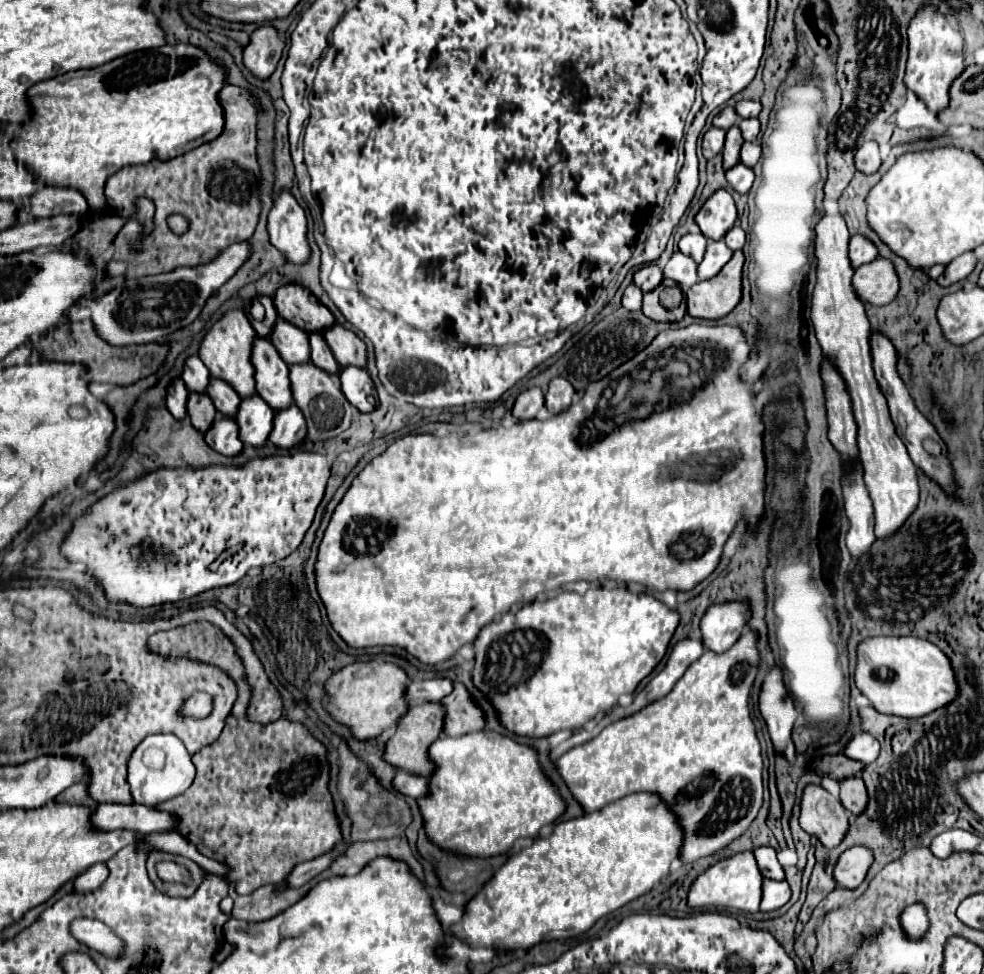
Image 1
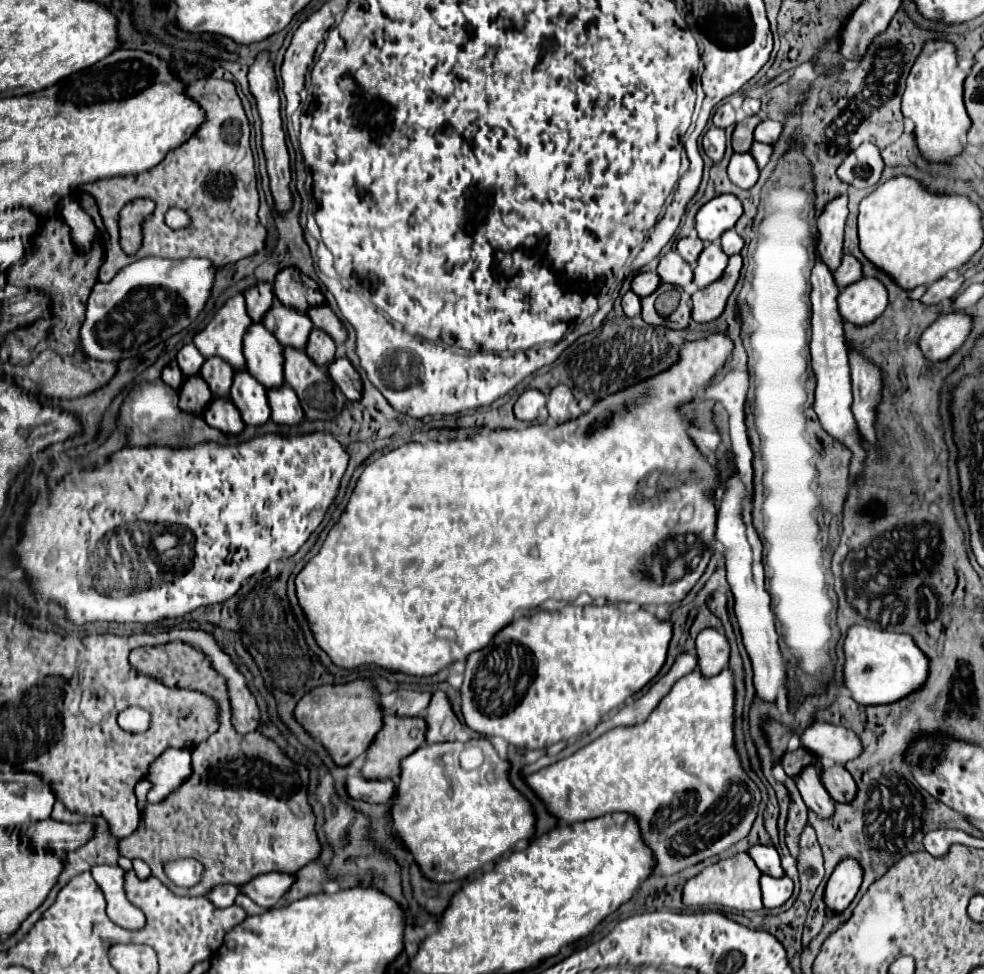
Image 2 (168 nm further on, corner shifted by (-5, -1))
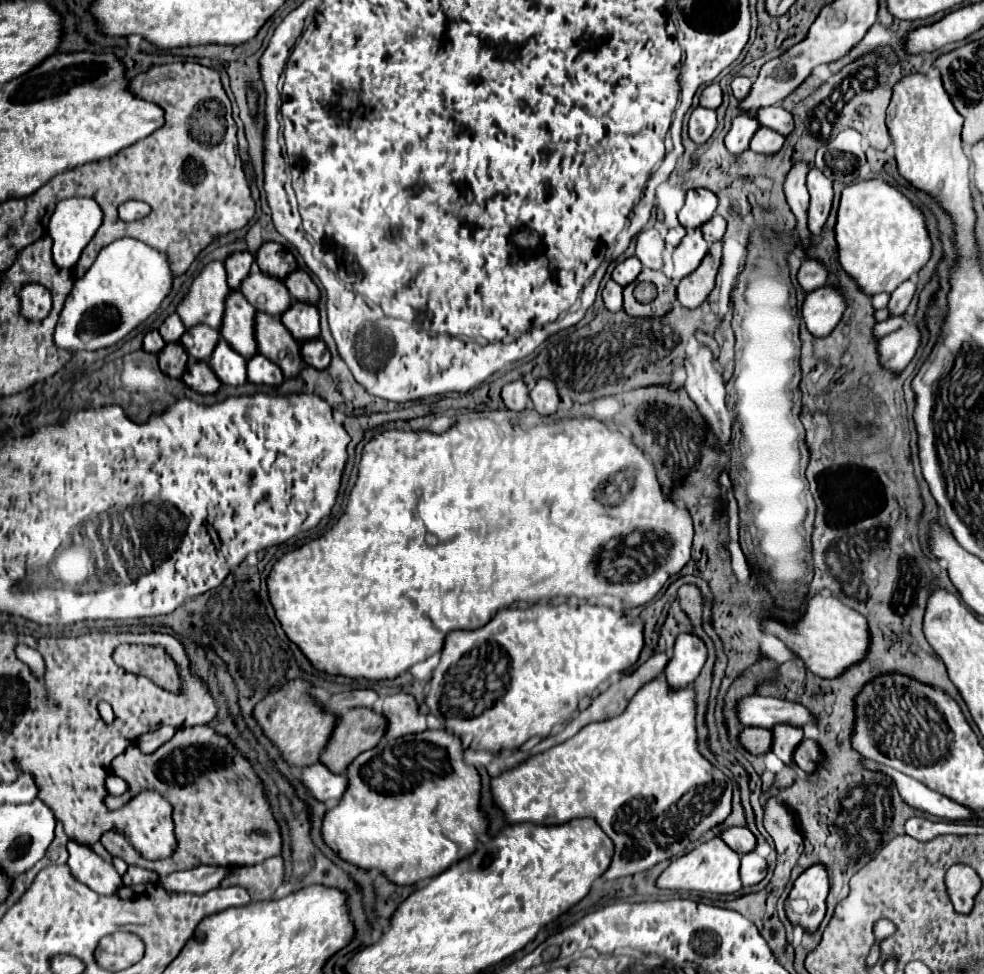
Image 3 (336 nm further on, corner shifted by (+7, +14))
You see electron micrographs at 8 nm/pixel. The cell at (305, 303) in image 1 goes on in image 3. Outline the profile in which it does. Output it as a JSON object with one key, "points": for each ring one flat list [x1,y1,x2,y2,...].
{"points":[[276,242,262,244,262,248,256,252,256,264,262,272,278,278,284,278,292,270,296,270,296,260,292,252,286,246]]}

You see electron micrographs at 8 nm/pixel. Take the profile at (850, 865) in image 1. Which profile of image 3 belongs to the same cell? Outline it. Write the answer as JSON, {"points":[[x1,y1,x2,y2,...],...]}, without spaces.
{"points":[[822,864,806,868,794,882,788,898,786,898,786,916,794,926,802,926,804,932,814,934,826,912,826,896,828,896,828,874]]}

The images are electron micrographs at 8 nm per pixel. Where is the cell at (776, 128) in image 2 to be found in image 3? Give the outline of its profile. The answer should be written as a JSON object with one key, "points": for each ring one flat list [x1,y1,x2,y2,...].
{"points":[[766,106,758,110,758,120,762,126,768,126,782,136,788,136,794,130,794,118,790,112,786,112,780,106]]}

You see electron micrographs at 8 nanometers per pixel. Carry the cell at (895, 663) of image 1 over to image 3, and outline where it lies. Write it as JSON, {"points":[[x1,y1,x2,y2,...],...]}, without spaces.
{"points":[[814,594,804,608,804,614,794,622,794,626,786,626,778,618,764,618,762,620,764,632,780,638,790,652,804,662,804,666,820,678,836,678,848,666,856,664,866,656,868,648,868,624,862,614,848,608,842,600,834,596]]}

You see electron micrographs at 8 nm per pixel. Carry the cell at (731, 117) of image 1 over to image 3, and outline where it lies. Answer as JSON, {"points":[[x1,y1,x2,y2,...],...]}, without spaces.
{"points":[[708,84,704,90,702,90,702,96,700,96,700,106,704,108,718,108,722,104,722,90,718,84]]}

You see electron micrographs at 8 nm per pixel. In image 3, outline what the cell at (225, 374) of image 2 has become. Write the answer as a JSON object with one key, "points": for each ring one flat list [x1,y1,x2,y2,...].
{"points":[[196,324,194,328,188,328,188,332,182,336,180,342,186,348,188,356,196,360,206,360,206,356,212,356,218,338,220,338,218,330,206,328,206,324]]}

